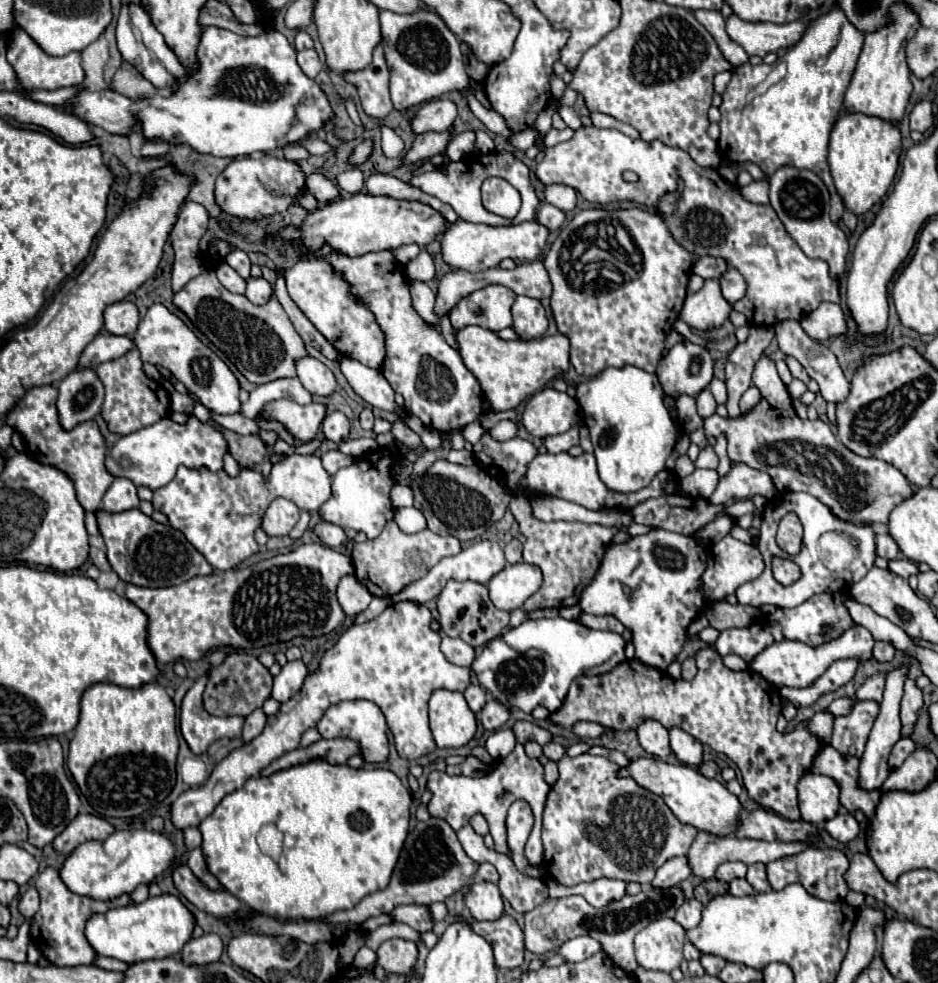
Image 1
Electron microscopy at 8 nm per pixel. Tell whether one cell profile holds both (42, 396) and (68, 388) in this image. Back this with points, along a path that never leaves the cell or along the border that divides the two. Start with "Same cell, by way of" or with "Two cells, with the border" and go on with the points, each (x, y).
Two cells, with the border (57, 385), (58, 397), (56, 406), (58, 418), (61, 427), (65, 431), (72, 431), (72, 428), (77, 427), (81, 423), (95, 420)

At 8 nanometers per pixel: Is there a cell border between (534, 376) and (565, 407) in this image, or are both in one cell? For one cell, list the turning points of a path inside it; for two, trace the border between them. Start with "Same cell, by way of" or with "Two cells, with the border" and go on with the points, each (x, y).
Two cells, with the border (527, 400), (528, 398), (531, 398), (537, 391), (541, 391), (541, 389), (544, 389), (546, 386), (550, 385)

